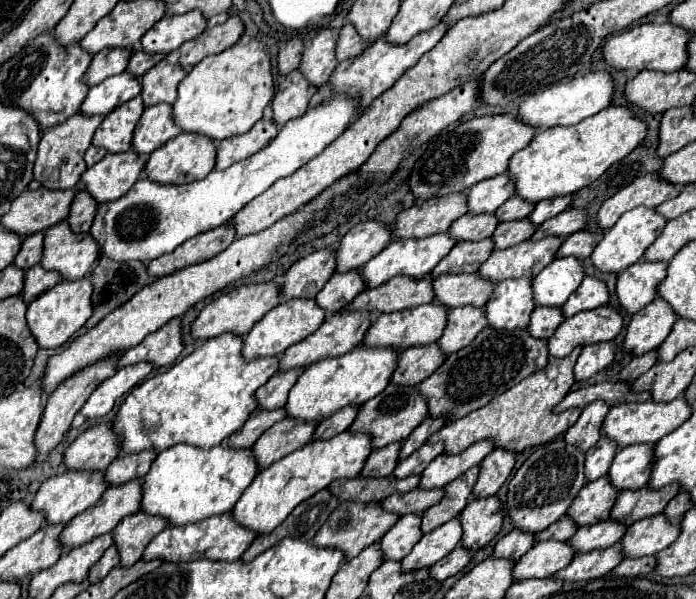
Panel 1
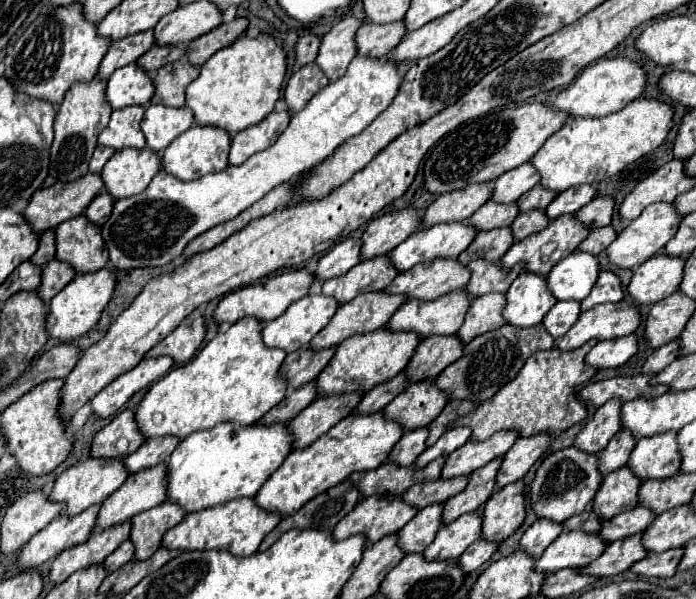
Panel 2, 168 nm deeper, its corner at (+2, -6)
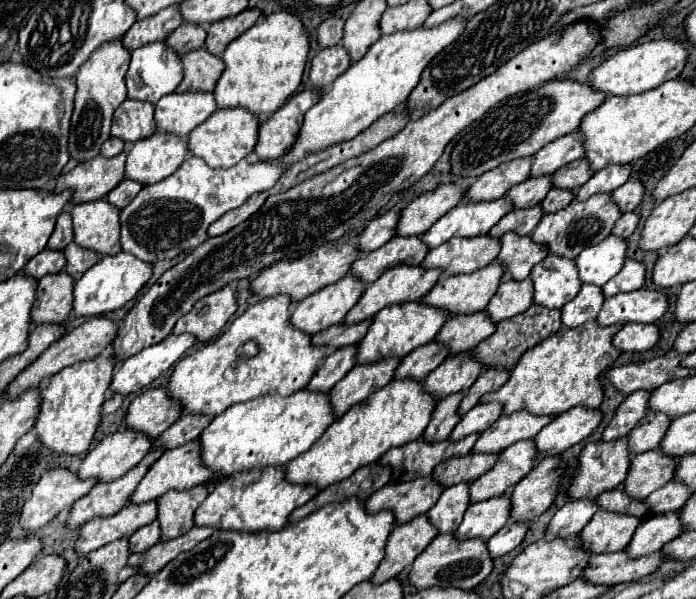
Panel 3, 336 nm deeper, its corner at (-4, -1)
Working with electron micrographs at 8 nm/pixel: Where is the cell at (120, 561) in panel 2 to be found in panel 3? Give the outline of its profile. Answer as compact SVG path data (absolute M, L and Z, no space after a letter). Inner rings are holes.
M152 521L144 527L140 527L130 539L130 553L142 553L142 551L148 551L152 545L156 545L160 539L160 527L158 527L158 521Z

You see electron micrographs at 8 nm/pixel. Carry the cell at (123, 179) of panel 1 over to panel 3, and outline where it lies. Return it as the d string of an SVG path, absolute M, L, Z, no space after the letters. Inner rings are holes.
M154 133L148 139L136 141L126 153L124 177L140 185L158 183L172 175L188 153L186 141L170 133Z

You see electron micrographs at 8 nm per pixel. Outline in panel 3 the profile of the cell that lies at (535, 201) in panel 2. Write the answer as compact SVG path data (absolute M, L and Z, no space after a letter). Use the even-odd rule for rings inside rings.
M578 159L570 165L564 165L562 169L558 169L556 173L552 173L552 187L556 189L570 189L576 191L580 185L584 185L588 179L592 177L592 171L588 169L588 165Z

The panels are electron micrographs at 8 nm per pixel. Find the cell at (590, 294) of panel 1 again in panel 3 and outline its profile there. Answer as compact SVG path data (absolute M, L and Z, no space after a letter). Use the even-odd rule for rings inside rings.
M626 259L624 261L624 269L614 275L614 279L610 279L604 287L602 293L604 297L612 297L616 293L626 293L626 291L636 291L644 285L644 265L634 261L634 259Z

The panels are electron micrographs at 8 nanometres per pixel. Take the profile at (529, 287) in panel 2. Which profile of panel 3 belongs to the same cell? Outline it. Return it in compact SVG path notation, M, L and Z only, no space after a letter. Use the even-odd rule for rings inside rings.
M548 255L534 265L530 279L534 283L534 305L546 309L560 309L576 297L582 285L574 261L556 255Z

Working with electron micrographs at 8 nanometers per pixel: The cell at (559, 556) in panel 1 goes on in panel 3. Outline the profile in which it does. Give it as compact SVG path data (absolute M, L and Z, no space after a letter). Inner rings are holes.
M598 511L582 529L582 533L578 533L578 539L582 541L582 549L586 549L592 555L606 551L616 553L630 543L638 523L640 519L632 515Z

